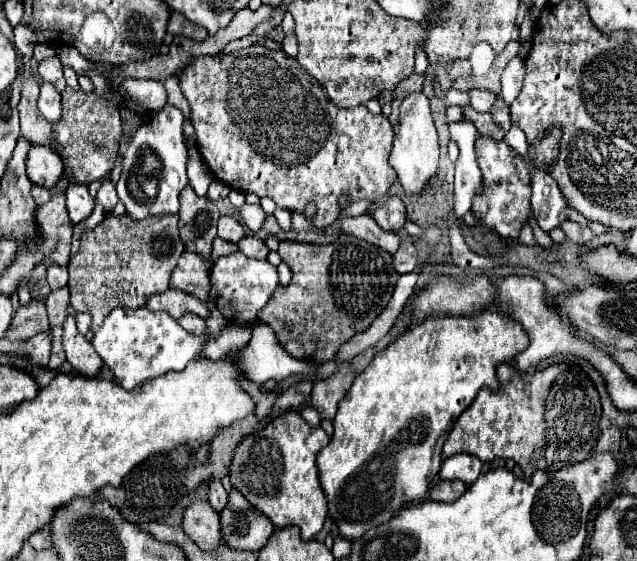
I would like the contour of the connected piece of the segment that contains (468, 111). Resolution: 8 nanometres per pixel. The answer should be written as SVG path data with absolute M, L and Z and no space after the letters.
M466 106L466 108L464 108L464 114L476 124L476 128L478 128L478 132L480 132L482 136L490 136L490 138L494 138L494 140L502 140L502 138L506 136L502 128L494 122L494 118L492 118L490 112L480 114L480 112L476 112L474 108Z

